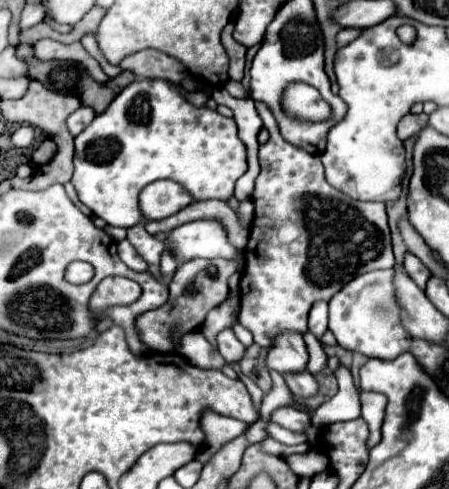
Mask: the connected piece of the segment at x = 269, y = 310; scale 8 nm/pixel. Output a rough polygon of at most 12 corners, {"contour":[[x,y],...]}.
{"contour":[[259,148],[239,322],[271,348],[359,274],[393,268],[385,204]]}

